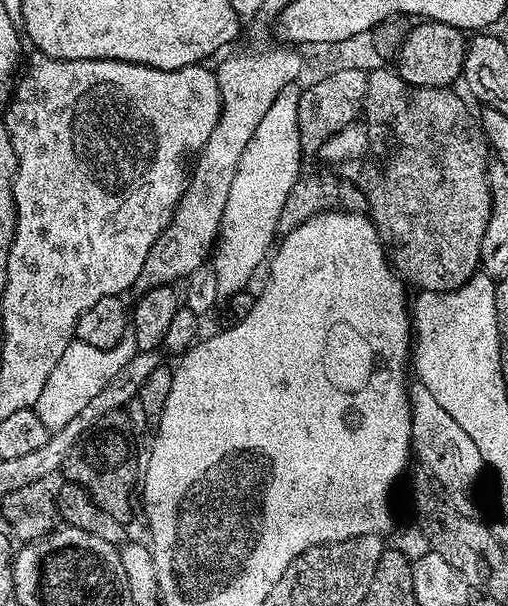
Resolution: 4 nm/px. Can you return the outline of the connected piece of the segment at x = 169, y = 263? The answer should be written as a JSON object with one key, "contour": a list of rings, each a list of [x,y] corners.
{"contour":[[[254,45],[251,49],[242,49],[239,53],[232,54],[231,57],[223,56],[221,58],[223,61],[216,65],[222,100],[220,119],[208,143],[204,143],[204,147],[196,154],[198,166],[195,169],[193,166],[189,174],[186,190],[182,193],[182,202],[174,210],[174,218],[170,220],[170,226],[160,235],[160,239],[156,239],[156,243],[152,243],[152,251],[148,251],[148,259],[144,259],[144,267],[138,276],[139,290],[145,291],[161,285],[173,286],[176,281],[181,282],[190,277],[192,271],[207,264],[218,239],[218,228],[224,215],[224,203],[228,203],[228,190],[232,188],[232,175],[236,175],[236,167],[240,167],[240,155],[244,155],[244,147],[248,147],[252,135],[256,135],[256,127],[260,127],[264,114],[268,111],[268,107],[272,107],[276,95],[280,95],[284,87],[293,85],[299,80],[301,63],[299,54],[293,48],[278,45]]]}

